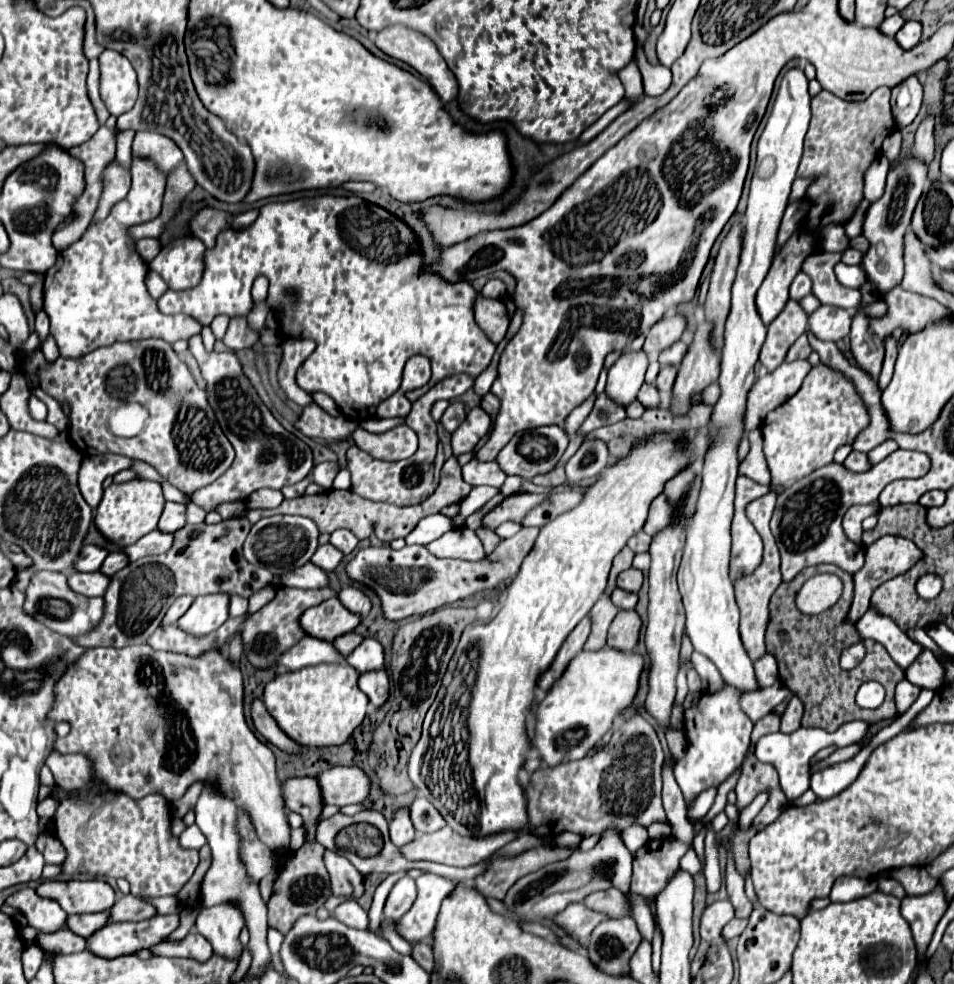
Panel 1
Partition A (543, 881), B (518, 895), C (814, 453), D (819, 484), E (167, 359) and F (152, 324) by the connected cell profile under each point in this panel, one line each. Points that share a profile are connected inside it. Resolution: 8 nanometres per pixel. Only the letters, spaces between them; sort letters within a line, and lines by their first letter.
A B
C
D
E
F

